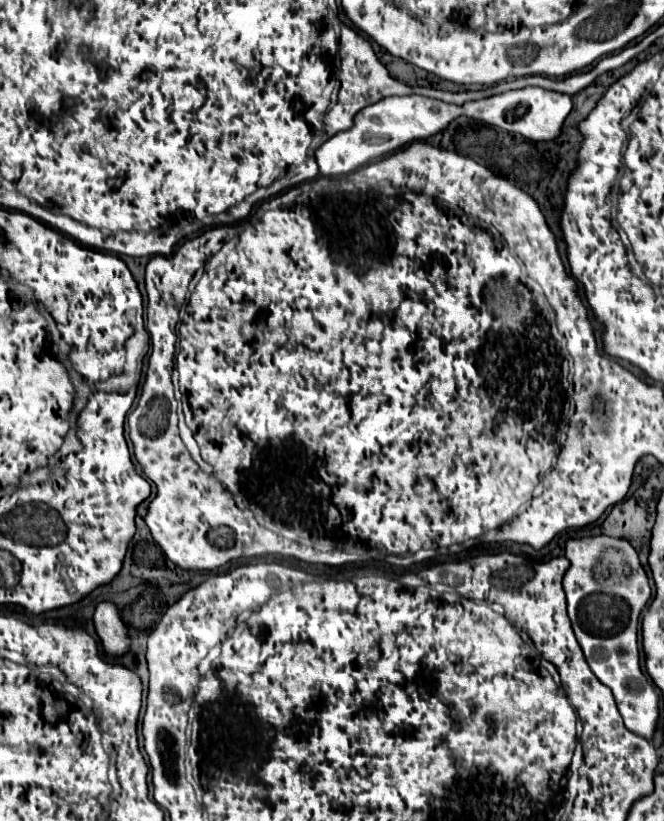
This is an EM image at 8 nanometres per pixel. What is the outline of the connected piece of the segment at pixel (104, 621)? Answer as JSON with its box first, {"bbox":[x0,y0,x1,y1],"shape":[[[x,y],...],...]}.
{"bbox":[94,602,130,656],"shape":[[[100,602],[96,606],[94,626],[96,626],[96,632],[98,632],[102,646],[108,654],[120,656],[120,654],[128,652],[130,640],[128,640],[128,634],[126,634],[126,626],[122,624],[118,610],[112,602]]]}

